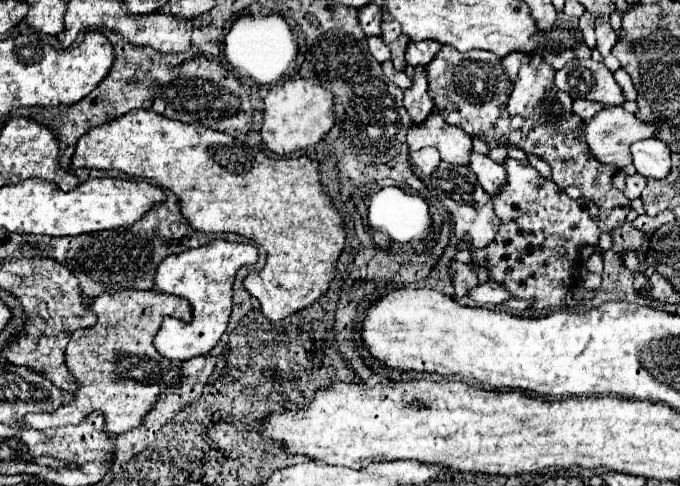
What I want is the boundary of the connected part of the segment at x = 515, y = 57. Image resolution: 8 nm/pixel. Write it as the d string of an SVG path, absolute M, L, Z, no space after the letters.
M511 52L505 58L501 58L501 68L503 68L507 80L515 82L515 78L519 74L519 68L523 64L529 64L531 60L533 60L533 54L523 54L523 52Z

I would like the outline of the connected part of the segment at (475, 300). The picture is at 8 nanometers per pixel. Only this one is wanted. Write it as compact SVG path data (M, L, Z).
M487 280L487 282L483 282L483 284L477 284L477 286L469 288L469 292L467 292L467 300L469 300L471 304L475 304L475 306L501 304L501 302L507 300L507 298L511 298L509 292L507 292L501 284L493 282L493 280Z

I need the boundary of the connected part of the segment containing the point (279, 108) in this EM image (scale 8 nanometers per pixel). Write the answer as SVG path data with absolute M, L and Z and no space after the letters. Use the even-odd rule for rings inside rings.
M291 78L285 86L273 86L263 100L263 144L275 154L289 154L317 144L333 126L333 94L323 90L313 80Z

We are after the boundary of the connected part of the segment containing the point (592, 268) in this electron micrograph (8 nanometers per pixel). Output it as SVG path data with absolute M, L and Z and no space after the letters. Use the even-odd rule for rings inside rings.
M595 250L593 256L585 262L585 268L587 272L593 272L593 274L603 274L603 260L601 260L601 250Z

